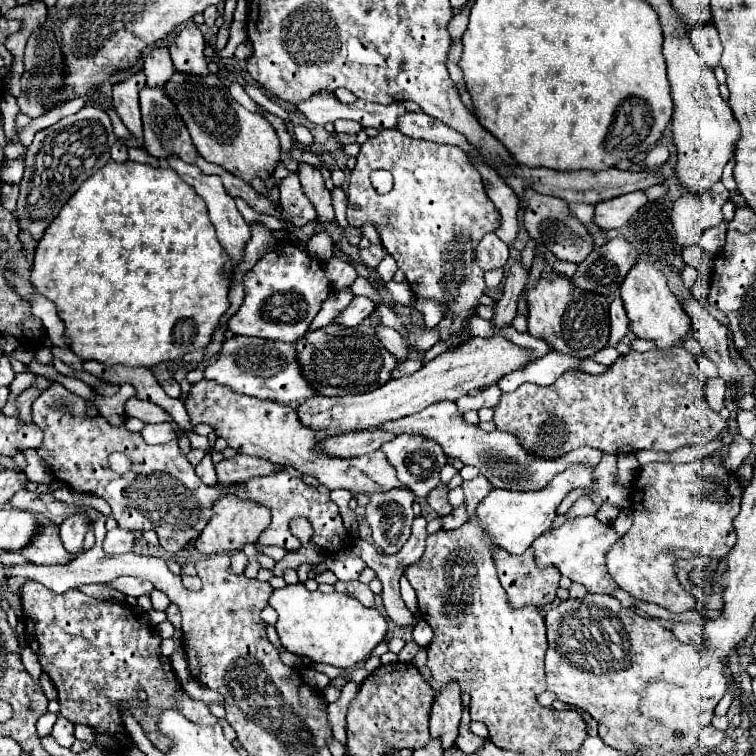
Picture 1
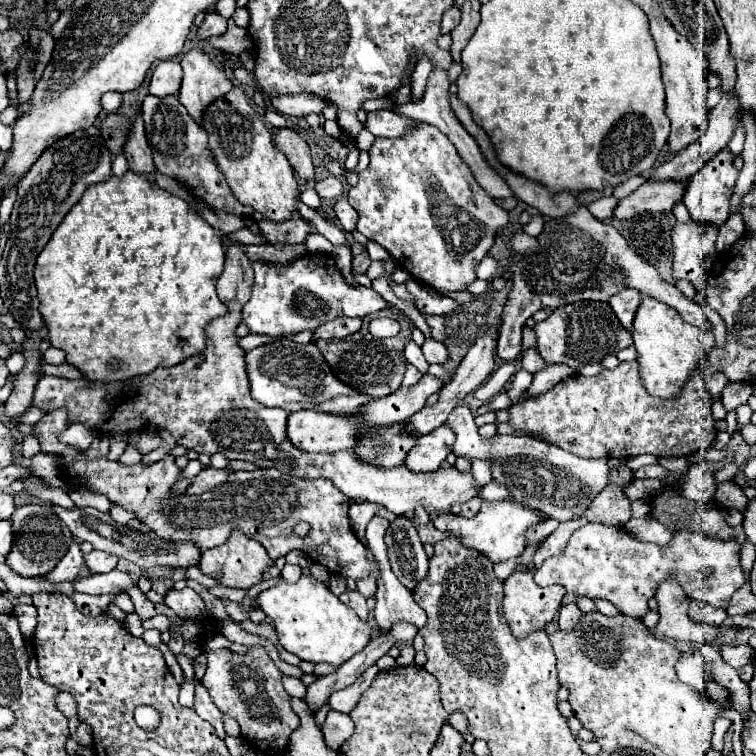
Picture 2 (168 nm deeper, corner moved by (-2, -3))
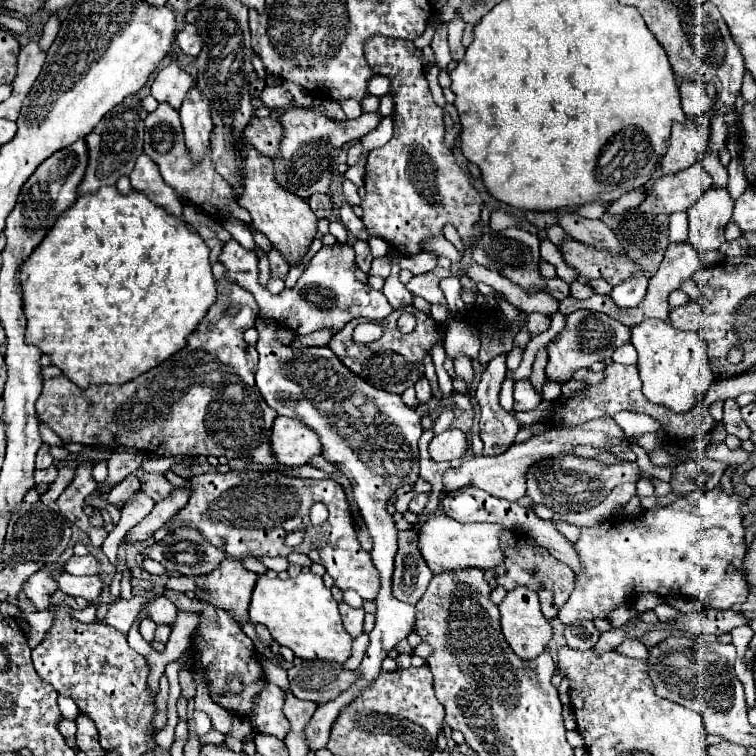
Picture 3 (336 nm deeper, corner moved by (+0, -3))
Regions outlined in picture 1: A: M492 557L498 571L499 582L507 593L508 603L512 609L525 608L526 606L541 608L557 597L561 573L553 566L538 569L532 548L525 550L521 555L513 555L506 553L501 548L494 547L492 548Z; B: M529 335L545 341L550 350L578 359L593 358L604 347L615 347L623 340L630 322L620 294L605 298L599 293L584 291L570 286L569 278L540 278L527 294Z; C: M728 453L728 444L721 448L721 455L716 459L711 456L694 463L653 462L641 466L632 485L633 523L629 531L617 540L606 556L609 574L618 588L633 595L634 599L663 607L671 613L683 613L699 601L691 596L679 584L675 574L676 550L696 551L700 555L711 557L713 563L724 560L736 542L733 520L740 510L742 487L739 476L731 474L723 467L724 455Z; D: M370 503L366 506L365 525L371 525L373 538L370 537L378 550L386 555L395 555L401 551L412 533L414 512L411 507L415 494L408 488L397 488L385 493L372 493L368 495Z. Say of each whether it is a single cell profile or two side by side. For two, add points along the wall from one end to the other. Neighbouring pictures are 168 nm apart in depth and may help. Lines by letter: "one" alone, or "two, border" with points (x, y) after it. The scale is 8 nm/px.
A: one
B: two, border (610, 299), (608, 309), (608, 345)
C: one
D: one

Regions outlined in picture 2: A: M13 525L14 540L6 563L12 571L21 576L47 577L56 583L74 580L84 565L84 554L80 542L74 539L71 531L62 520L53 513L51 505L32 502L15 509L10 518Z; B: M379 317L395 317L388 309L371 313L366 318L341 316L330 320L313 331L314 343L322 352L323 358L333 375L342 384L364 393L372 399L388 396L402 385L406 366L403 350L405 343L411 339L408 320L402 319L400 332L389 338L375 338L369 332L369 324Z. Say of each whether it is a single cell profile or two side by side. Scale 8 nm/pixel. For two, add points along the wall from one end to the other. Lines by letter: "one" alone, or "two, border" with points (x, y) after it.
A: two, border (74, 539), (61, 558), (46, 576)
B: two, border (365, 318), (357, 331), (344, 337), (314, 340)

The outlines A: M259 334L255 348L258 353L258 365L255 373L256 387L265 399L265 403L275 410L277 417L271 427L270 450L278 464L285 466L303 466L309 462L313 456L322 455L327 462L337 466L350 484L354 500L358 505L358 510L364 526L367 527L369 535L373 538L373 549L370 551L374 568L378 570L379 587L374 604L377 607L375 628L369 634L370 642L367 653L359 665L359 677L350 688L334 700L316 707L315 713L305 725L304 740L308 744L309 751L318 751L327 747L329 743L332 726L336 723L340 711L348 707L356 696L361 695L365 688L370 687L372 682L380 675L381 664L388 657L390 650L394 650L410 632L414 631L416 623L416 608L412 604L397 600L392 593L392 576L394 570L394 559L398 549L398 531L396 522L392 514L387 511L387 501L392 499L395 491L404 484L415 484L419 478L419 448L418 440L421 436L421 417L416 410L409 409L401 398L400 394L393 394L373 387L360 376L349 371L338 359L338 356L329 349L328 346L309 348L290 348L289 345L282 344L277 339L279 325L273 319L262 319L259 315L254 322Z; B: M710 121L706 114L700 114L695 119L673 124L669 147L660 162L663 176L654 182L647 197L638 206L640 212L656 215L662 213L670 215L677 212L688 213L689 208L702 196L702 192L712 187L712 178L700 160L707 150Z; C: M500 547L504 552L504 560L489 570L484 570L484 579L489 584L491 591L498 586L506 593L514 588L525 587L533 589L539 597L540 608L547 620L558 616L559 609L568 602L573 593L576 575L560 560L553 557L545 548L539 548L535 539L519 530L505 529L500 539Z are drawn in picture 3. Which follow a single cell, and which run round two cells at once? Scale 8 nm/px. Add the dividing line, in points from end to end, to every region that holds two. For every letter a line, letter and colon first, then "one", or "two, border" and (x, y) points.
A: two, border (277, 417), (279, 415), (294, 417), (304, 423), (316, 434), (320, 442), (321, 454)
B: two, border (699, 159), (680, 171), (663, 175)
C: one

